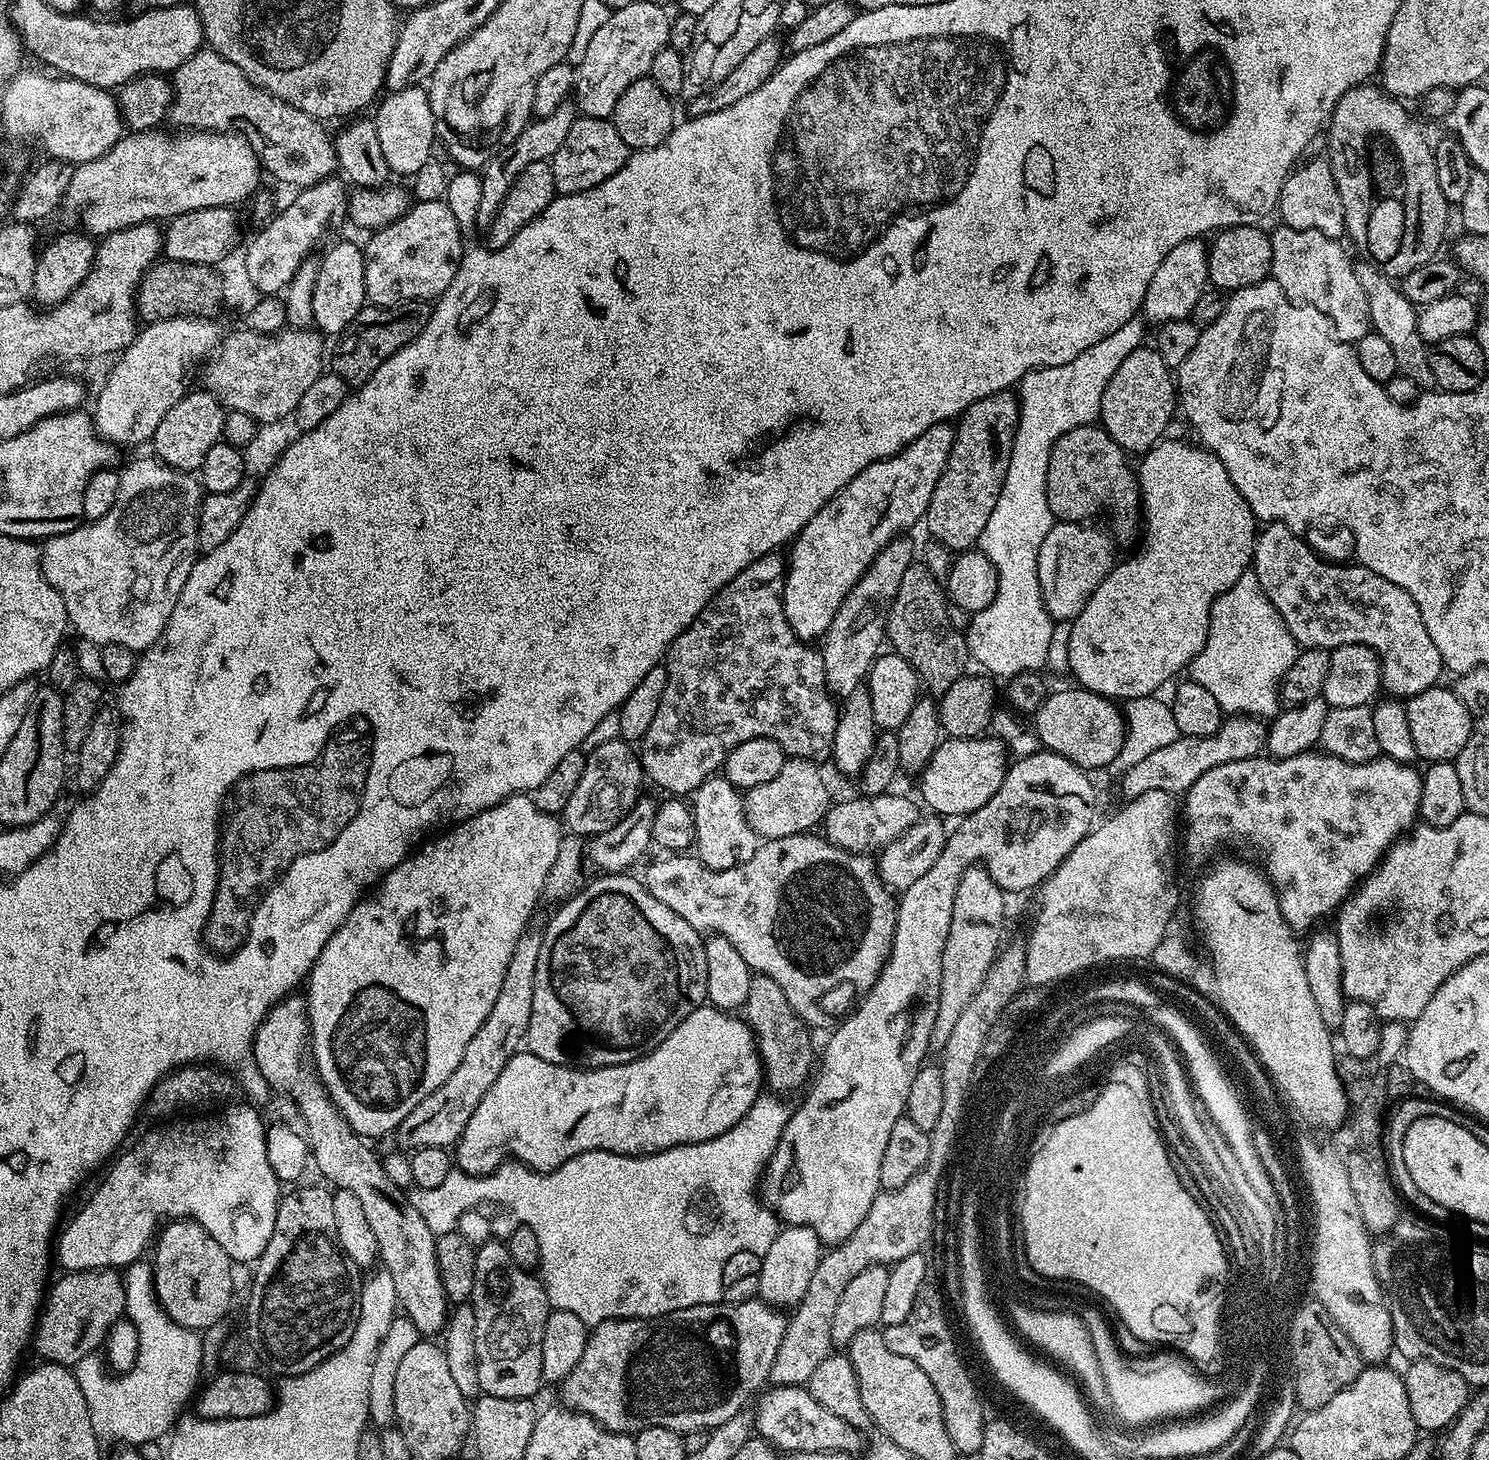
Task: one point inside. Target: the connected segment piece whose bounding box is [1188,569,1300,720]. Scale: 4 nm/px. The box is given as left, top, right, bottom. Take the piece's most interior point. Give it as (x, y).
(1249, 649)

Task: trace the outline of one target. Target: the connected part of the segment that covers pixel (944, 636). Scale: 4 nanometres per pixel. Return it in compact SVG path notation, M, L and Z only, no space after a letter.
M914 562L902 574L902 582L898 585L898 594L892 600L888 611L888 626L886 629L886 640L891 651L896 655L906 658L910 666L920 678L921 685L926 689L927 695L939 698L965 676L967 664L970 664L968 654L968 641L965 633L952 621L949 601L946 599L945 589L941 581L928 569L927 563Z

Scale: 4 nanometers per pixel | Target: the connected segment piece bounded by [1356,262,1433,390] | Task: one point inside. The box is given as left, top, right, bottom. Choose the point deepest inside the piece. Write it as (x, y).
(1391, 315)

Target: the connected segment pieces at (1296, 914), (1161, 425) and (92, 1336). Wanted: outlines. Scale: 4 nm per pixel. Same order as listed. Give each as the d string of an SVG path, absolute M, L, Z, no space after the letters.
M1313 750L1294 754L1290 758L1277 760L1267 754L1259 754L1245 761L1225 762L1220 766L1214 766L1206 770L1204 774L1182 796L1182 840L1184 836L1184 848L1196 860L1204 860L1207 856L1215 857L1219 848L1227 844L1236 844L1241 840L1249 844L1260 855L1259 863L1264 869L1273 888L1276 889L1276 897L1280 899L1280 909L1286 918L1286 922L1297 933L1307 933L1315 929L1316 924L1323 916L1331 917L1339 909L1340 905L1352 895L1357 884L1369 876L1380 863L1384 853L1401 839L1417 823L1420 811L1420 799L1422 798L1422 776L1419 771L1415 772L1412 764L1403 764L1397 760L1391 760L1388 756L1380 754L1376 759L1362 761L1361 764L1352 764L1340 757L1328 755L1323 750Z
M1141 346L1122 360L1121 366L1107 383L1098 418L1101 427L1107 430L1125 453L1143 454L1163 439L1177 408L1178 389L1173 371L1162 361L1155 347Z
M95 1268L94 1270L86 1270L85 1272L64 1272L61 1280L56 1285L49 1287L46 1292L46 1299L42 1305L42 1311L37 1319L34 1329L34 1348L36 1344L36 1352L40 1355L41 1361L49 1364L63 1364L65 1366L75 1366L82 1358L93 1355L97 1351L96 1347L103 1345L108 1338L108 1332L114 1325L125 1315L124 1303L126 1302L126 1290L124 1289L123 1275L114 1268Z

